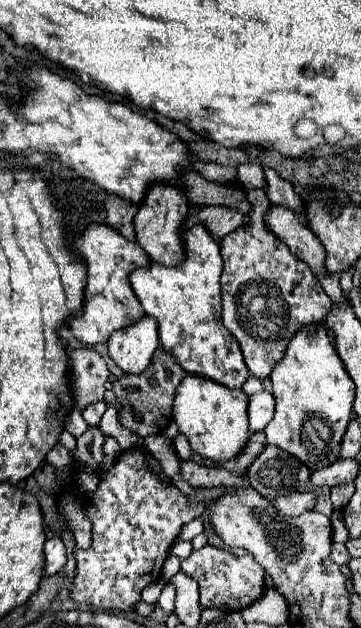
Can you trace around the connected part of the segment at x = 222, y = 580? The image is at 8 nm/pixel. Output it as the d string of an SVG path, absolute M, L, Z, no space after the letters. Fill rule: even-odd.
M203 546L201 550L193 550L189 558L181 562L181 570L197 580L201 592L203 608L225 608L225 610L243 610L251 606L255 600L263 596L263 576L265 570L255 562L251 554L235 556L227 550L219 550L215 546Z

